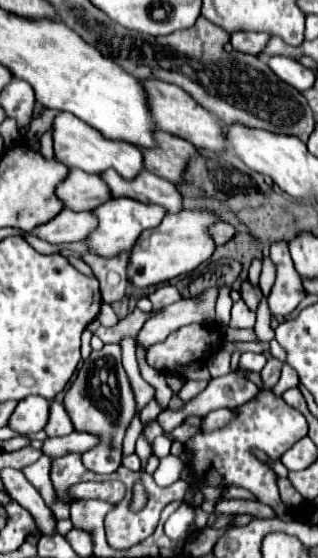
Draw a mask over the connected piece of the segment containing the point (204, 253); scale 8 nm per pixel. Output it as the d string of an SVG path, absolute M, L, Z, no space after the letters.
M182 209L180 213L166 215L156 229L148 229L138 237L130 253L128 281L142 289L196 269L200 263L210 259L216 249L216 243L210 235L210 227L216 221L218 217L210 209Z

